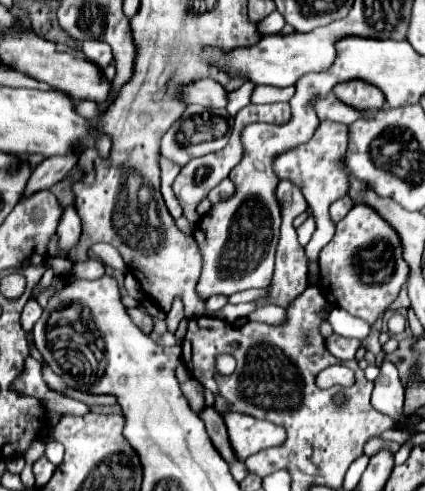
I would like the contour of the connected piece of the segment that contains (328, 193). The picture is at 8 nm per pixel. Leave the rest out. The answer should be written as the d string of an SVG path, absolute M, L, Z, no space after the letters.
M321 121L319 127L315 129L313 137L307 143L301 143L281 155L275 157L275 173L279 179L287 179L293 185L297 185L307 199L309 207L315 213L315 223L317 231L311 237L311 241L305 247L305 253L309 261L317 261L317 255L323 245L327 245L335 233L335 223L329 219L329 205L341 197L347 195L349 191L349 175L343 169L343 157L347 153L347 143L349 143L349 127L343 123L335 121Z

